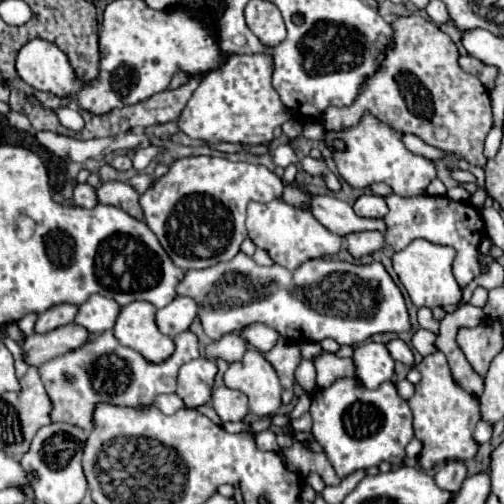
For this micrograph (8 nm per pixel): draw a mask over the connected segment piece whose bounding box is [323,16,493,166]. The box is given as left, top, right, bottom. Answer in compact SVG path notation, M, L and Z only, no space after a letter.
M401 16L395 20L393 28L395 46L387 50L379 72L371 76L351 108L327 108L323 116L325 130L341 132L357 126L365 114L373 114L379 122L397 132L415 134L429 146L461 156L473 166L485 166L483 144L493 128L489 90L477 76L461 70L457 46L431 20Z

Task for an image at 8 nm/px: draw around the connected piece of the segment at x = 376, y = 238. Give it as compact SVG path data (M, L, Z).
M355 232L345 236L345 246L353 258L363 258L381 250L385 246L385 236L381 232Z

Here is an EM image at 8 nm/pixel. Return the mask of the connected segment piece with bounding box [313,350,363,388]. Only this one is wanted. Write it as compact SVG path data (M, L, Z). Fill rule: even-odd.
M323 350L319 356L313 358L313 364L317 368L317 386L319 388L329 388L339 378L355 378L357 386L363 386L357 376L353 358L339 358L337 354Z

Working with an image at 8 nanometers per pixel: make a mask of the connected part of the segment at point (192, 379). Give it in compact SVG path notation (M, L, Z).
M207 358L191 360L179 368L175 394L183 400L185 408L199 408L211 402L215 374L217 364Z

